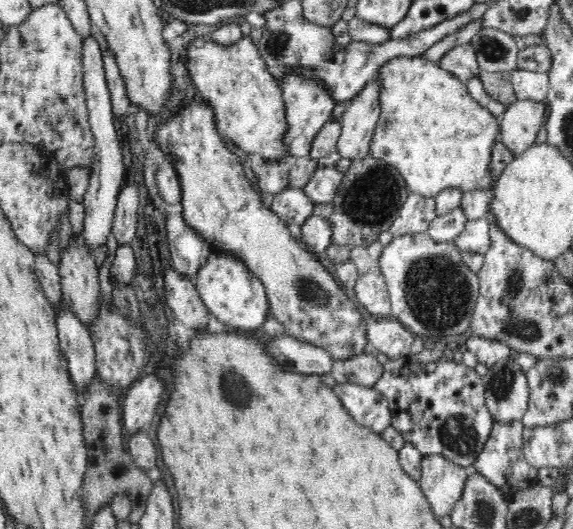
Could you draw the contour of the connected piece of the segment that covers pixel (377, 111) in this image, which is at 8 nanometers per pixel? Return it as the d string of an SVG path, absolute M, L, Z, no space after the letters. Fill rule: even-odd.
M375 76L374 81L370 81L358 97L347 105L340 120L342 129L337 141L340 157L359 161L370 156L369 145L381 114L379 95L380 84Z

